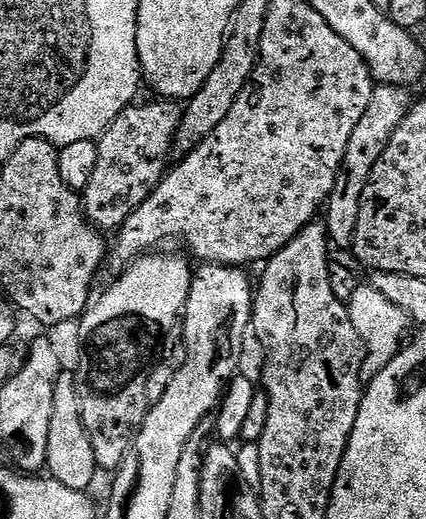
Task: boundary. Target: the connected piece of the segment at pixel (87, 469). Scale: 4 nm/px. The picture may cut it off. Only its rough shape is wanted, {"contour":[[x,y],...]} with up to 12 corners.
{"contour":[[78,381],[52,394],[46,468],[86,492],[100,472],[80,414]]}

